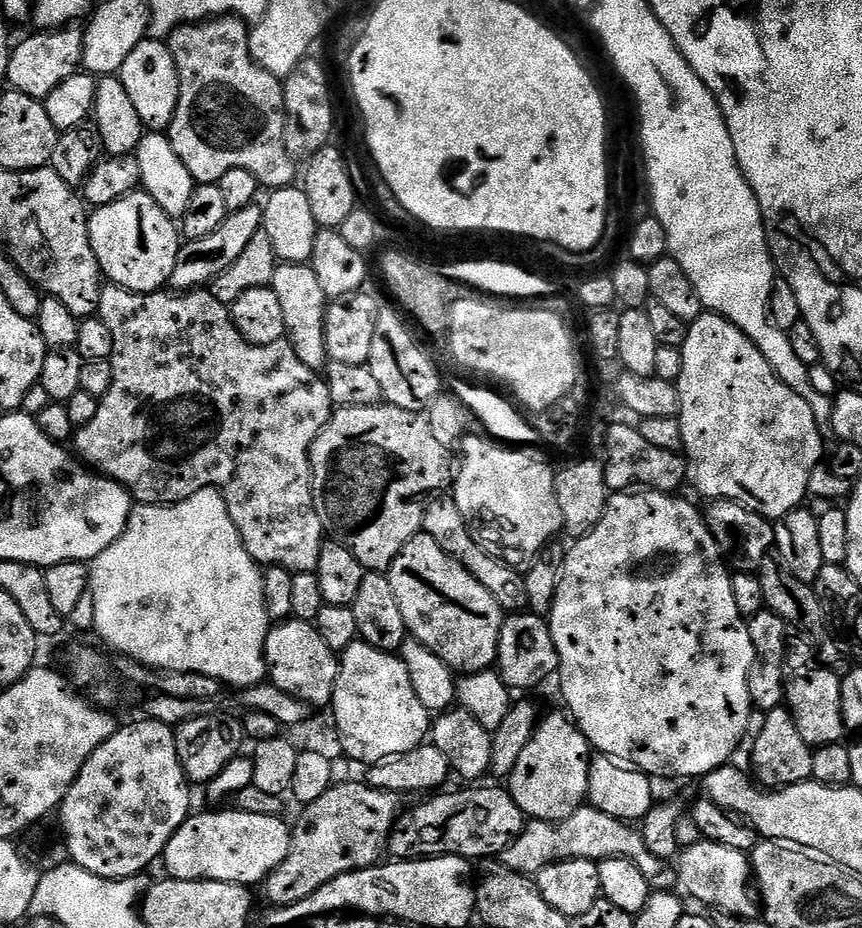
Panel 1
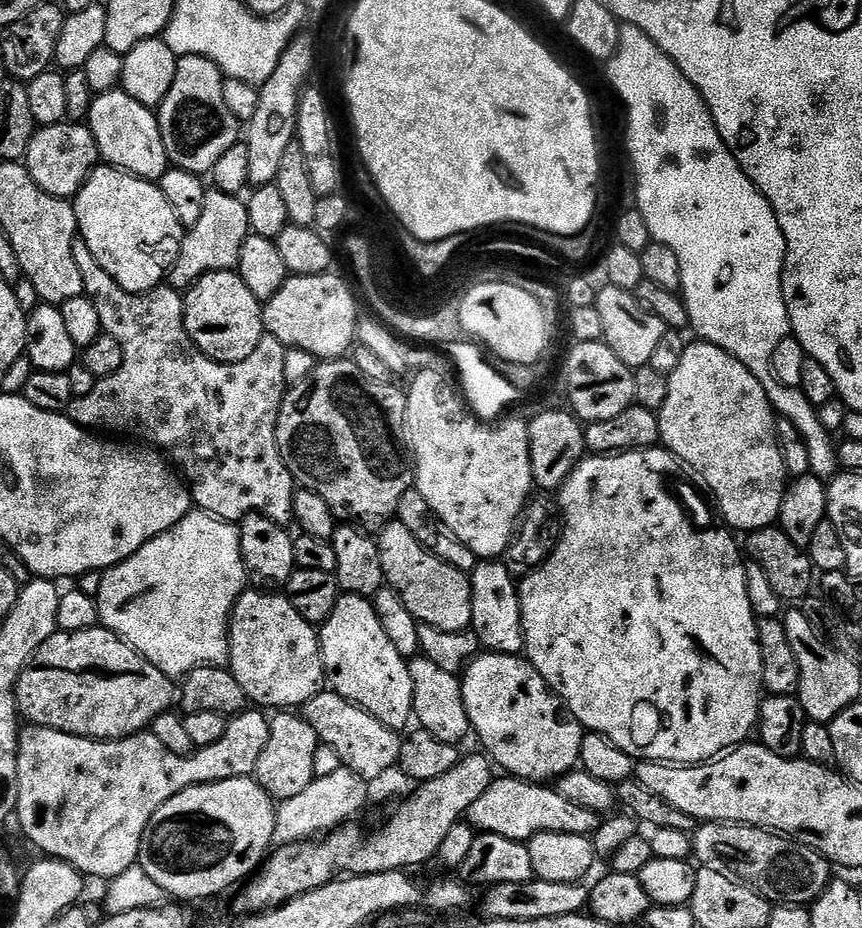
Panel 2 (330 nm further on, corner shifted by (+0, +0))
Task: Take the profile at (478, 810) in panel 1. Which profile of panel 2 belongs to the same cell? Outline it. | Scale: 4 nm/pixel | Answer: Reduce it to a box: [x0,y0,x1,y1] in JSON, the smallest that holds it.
[466,775,602,842]

